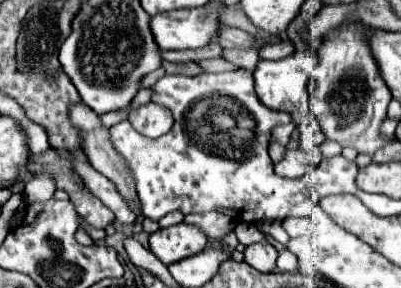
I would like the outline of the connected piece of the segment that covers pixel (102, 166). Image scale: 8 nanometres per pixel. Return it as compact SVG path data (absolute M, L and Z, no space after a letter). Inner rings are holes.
M71 103L71 105L69 105L69 119L71 119L71 123L79 129L79 135L81 135L81 149L85 151L85 155L87 155L91 167L97 169L99 173L103 173L103 175L117 187L117 191L119 191L119 193L123 195L123 199L127 201L129 209L137 215L135 223L143 223L145 217L143 217L143 213L141 213L141 203L139 203L139 197L137 197L135 181L131 179L131 173L129 173L129 169L127 169L127 165L125 165L125 159L123 159L123 157L113 149L113 145L111 145L109 129L103 127L99 115L97 115L93 109L89 109L87 105L83 105L83 103Z

